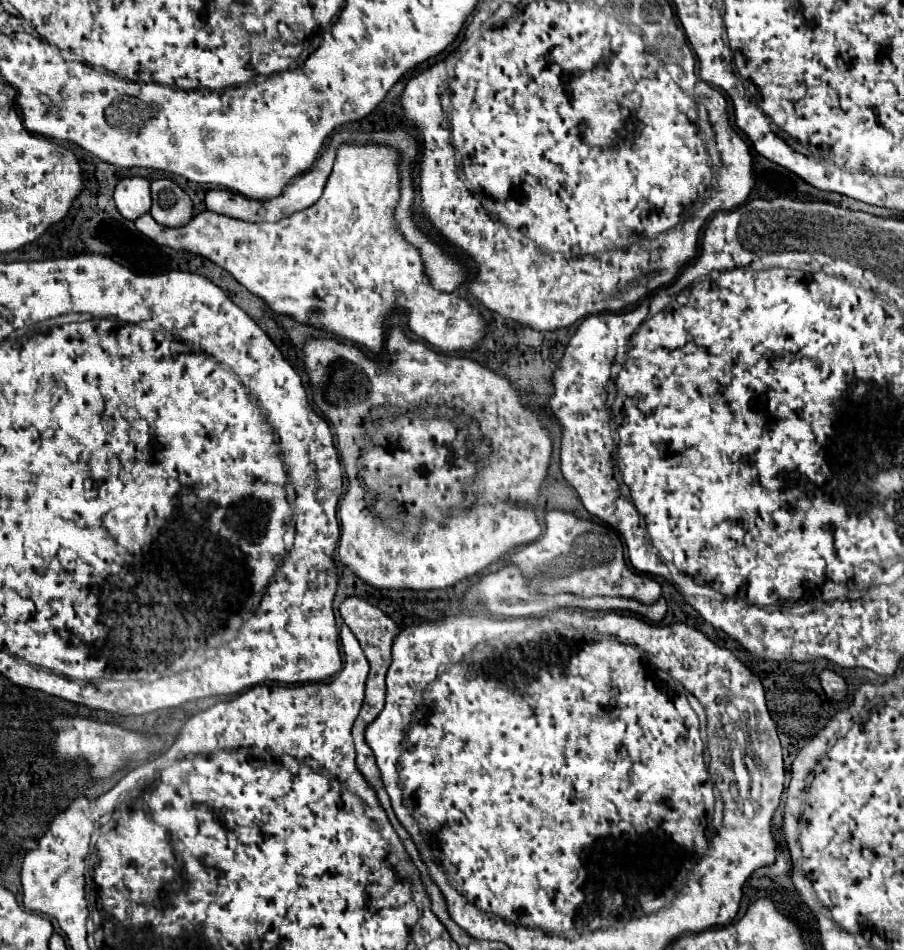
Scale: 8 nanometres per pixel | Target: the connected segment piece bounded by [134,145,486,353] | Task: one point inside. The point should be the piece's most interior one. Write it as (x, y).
(344, 269)

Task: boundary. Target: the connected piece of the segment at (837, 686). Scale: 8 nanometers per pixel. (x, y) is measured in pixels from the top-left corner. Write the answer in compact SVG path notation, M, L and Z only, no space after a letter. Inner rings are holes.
M828 669L826 671L820 671L818 679L820 679L822 689L826 691L826 695L830 699L842 701L846 697L846 681L840 675L836 675L834 671L828 671Z

